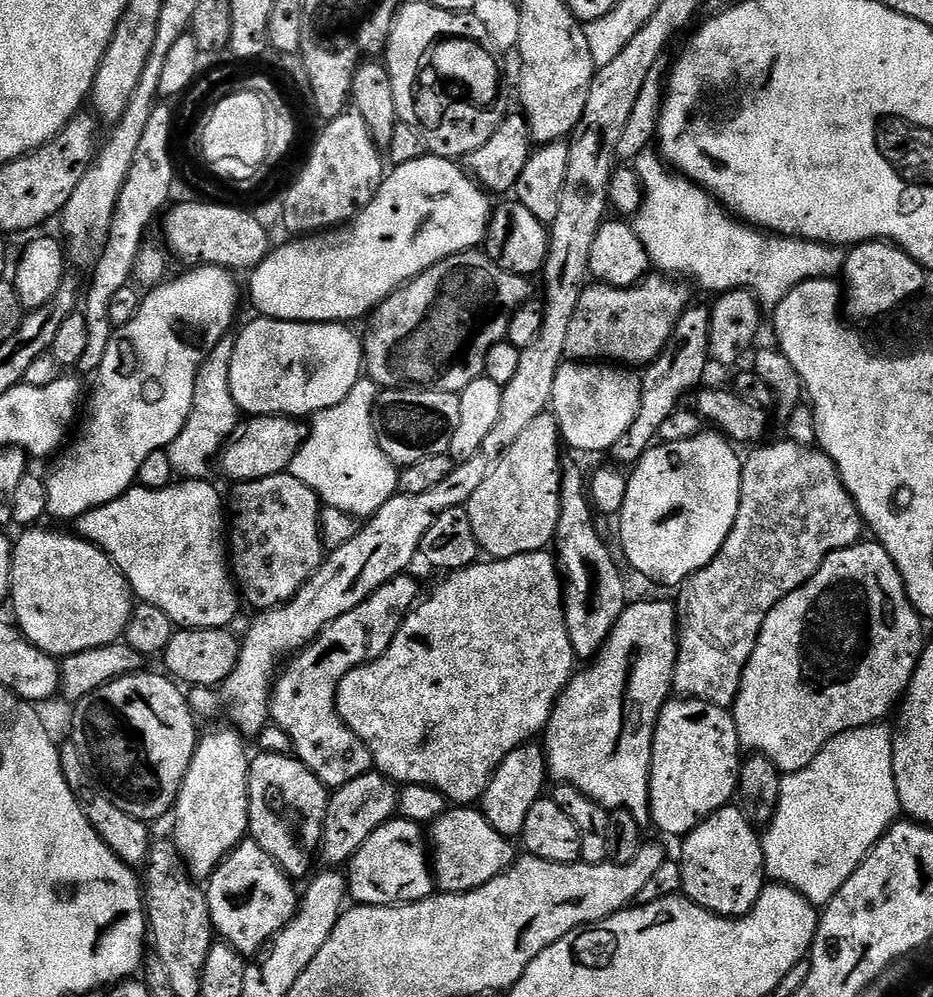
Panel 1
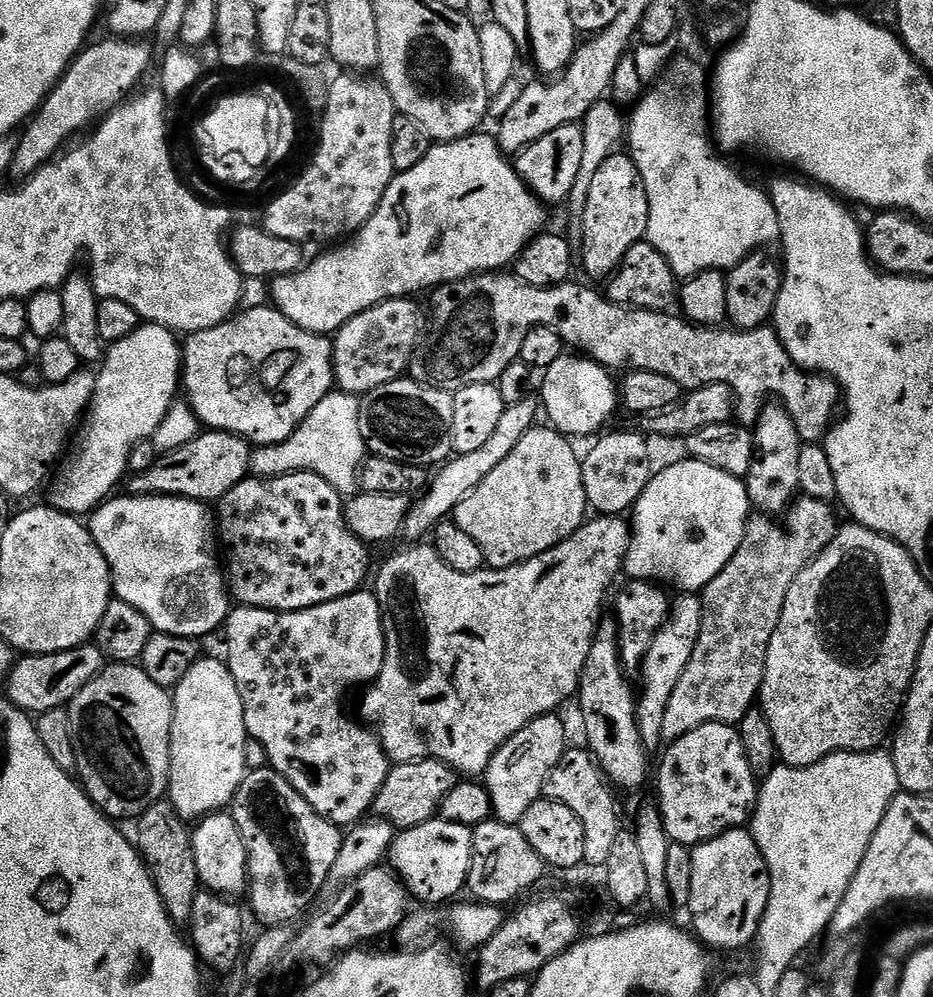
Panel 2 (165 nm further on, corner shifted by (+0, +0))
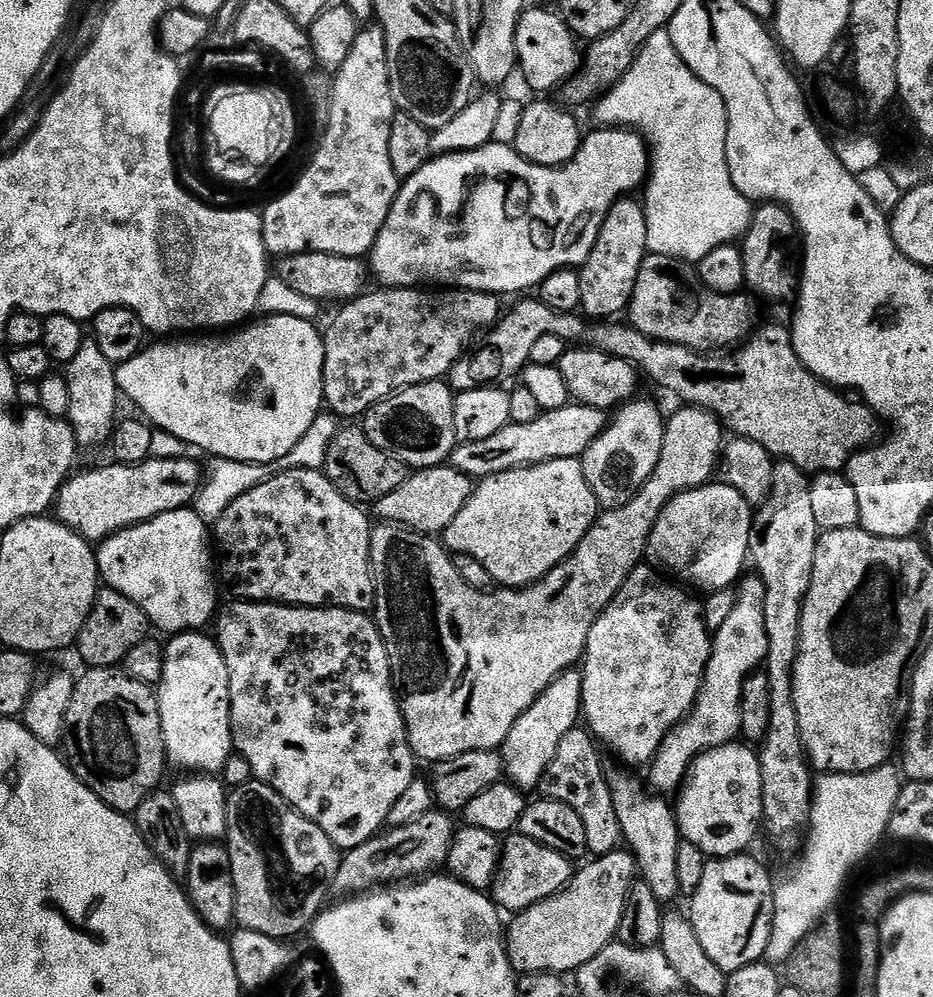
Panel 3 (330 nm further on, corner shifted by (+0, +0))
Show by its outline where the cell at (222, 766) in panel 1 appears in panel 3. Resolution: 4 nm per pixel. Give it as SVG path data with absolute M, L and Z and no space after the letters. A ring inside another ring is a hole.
M200 630L182 632L171 637L164 649L164 669L160 675L160 682L155 689L156 701L158 702L158 714L162 722L162 738L164 739L164 750L169 765L181 768L184 774L220 774L226 766L226 762L234 753L232 747L232 719L230 718L230 678L226 674L226 662L220 653L220 646L211 635L203 636L205 633Z

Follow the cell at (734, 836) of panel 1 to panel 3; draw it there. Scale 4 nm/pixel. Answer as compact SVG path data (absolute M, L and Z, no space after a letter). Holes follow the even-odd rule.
M752 854L708 860L702 883L690 898L690 919L702 950L706 950L714 966L727 974L765 959L772 933L773 895L774 876Z

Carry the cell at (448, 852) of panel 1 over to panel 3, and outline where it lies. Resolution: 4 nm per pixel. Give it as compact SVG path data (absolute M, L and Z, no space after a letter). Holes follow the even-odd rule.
M512 834L503 841L500 849L500 861L492 879L490 899L505 913L525 912L530 906L567 888L573 875L574 864L567 856L558 854L558 850L550 850L550 846L542 846L525 836Z

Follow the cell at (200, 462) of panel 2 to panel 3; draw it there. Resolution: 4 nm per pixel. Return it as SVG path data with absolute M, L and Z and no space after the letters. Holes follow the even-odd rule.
M187 455L161 460L149 458L141 464L105 464L105 468L77 471L69 476L56 495L55 519L89 542L110 538L115 532L158 518L158 514L189 507L202 483L202 468Z

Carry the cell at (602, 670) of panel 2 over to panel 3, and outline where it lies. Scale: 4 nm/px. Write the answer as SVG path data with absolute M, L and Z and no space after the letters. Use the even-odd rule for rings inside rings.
M627 771L611 773L608 785L614 798L614 810L618 814L620 834L627 851L636 857L639 879L654 892L654 898L661 902L677 899L678 886L678 846L681 842L680 827L676 824L676 813L667 799L646 790Z

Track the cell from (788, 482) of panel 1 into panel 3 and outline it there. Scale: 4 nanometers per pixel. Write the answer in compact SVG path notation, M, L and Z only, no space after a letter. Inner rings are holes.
M748 575L739 581L735 589L734 610L726 617L726 622L722 622L722 626L715 629L710 660L706 662L702 686L698 690L698 698L690 714L681 724L674 726L670 734L666 734L651 764L647 765L646 784L653 793L675 793L683 784L684 776L688 773L688 767L692 765L694 758L698 758L711 748L731 744L740 736L742 686L746 678L763 665L768 653L764 587L759 576Z

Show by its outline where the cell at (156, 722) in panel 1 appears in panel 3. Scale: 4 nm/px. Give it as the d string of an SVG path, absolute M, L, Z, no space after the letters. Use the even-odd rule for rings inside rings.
M88 668L85 673L84 677L76 680L76 689L64 719L66 743L62 748L63 759L72 773L99 800L106 802L106 806L115 812L135 813L139 804L161 787L160 779L166 769L162 722L153 685L138 682L130 678L127 672L116 668Z

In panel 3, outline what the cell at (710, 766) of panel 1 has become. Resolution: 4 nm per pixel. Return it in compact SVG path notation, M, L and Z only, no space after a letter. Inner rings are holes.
M733 742L706 750L698 758L694 758L694 762L688 767L688 773L684 776L683 784L678 789L678 795L675 797L677 800L674 800L674 811L681 837L698 846L698 850L702 850L705 857L719 858L747 853L751 849L748 847L756 840L756 831L758 833L761 831L764 807L760 757L753 749L751 752L747 747L751 748L747 743Z

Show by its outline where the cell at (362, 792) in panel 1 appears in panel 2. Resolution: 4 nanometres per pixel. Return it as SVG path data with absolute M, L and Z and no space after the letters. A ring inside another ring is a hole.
M417 760L415 764L392 764L382 790L374 798L372 812L397 830L413 828L433 819L442 802L458 782L458 773L441 760Z

